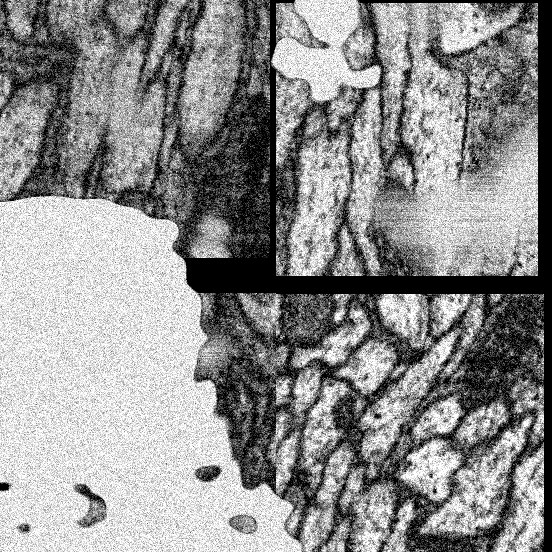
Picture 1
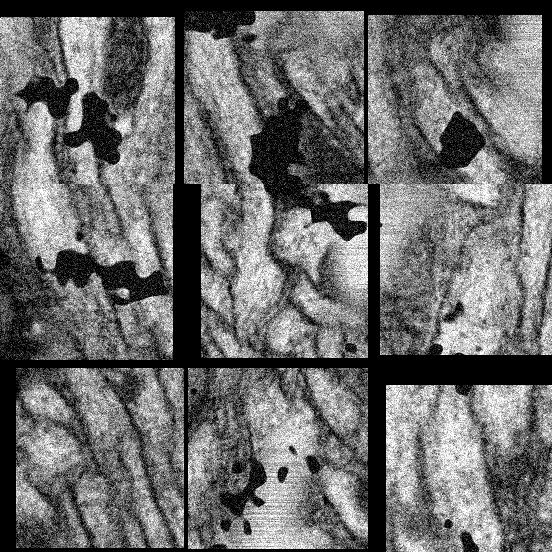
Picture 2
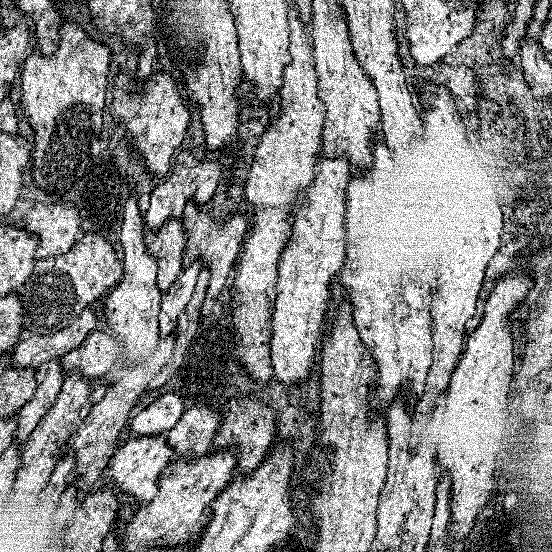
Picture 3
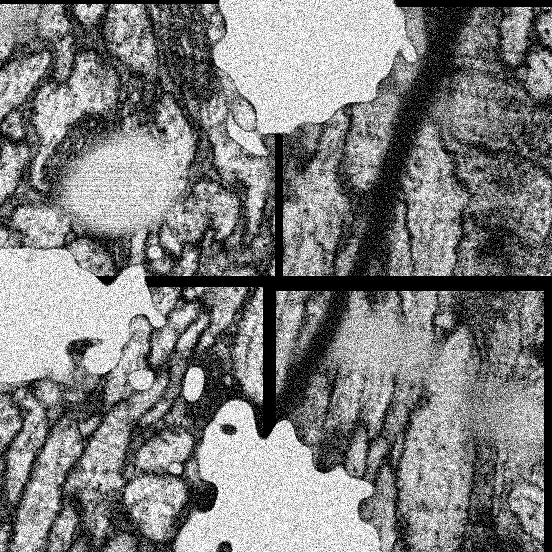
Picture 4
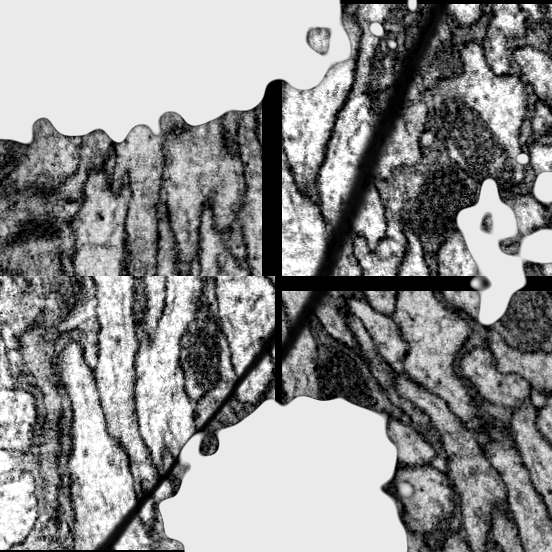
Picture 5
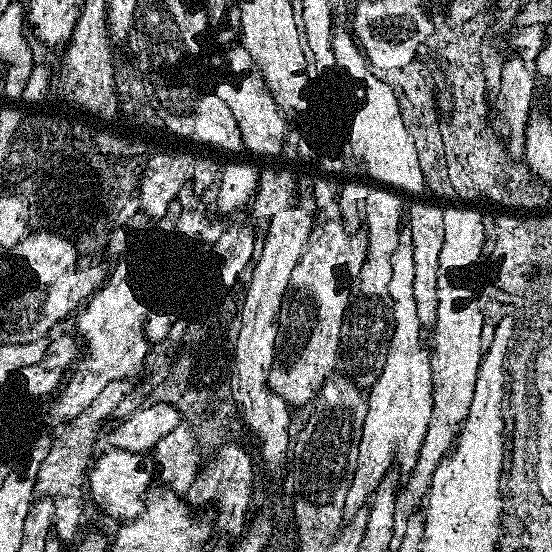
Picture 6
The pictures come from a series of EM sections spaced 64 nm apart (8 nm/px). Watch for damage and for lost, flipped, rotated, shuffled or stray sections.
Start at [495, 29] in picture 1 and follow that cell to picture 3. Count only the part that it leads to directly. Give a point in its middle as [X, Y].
[441, 1]

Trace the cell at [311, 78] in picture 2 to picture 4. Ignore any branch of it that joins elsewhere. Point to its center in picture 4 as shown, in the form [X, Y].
[222, 293]

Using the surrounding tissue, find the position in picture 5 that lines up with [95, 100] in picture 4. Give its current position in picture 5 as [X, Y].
[455, 82]

